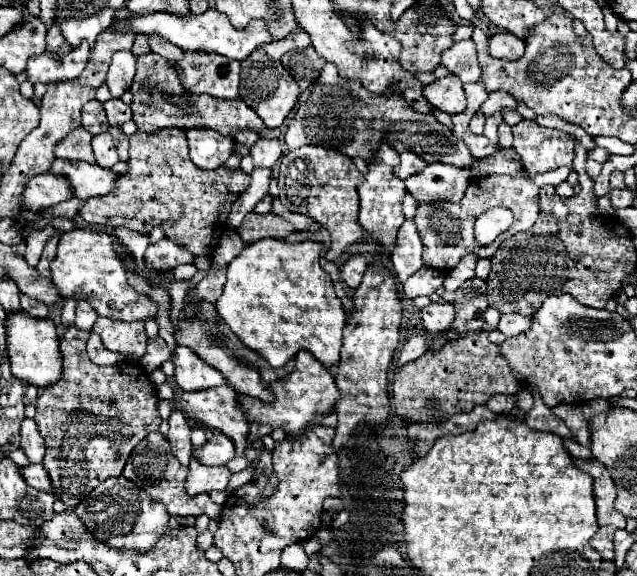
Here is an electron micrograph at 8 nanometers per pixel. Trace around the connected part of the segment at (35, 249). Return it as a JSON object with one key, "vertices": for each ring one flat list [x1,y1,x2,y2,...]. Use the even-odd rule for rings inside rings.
{"vertices":[[45,226,43,230,31,230,31,234,27,236,27,252,25,252,25,260,27,260,27,264,29,266,37,266,37,262,39,262,39,258,41,258,41,252,43,252,43,248,45,248,45,244,47,244,47,240,51,238,51,236,55,236,57,232,55,232,55,228,53,226]]}

